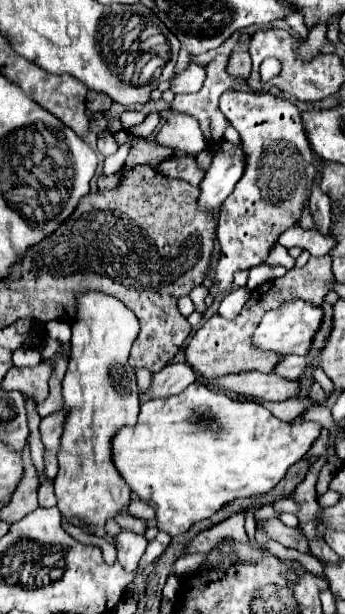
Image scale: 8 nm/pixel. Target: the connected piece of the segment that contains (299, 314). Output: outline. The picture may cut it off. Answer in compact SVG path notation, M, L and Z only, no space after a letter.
M294 300L294 302L282 304L280 308L264 314L262 322L258 324L258 328L252 336L252 344L254 344L254 348L262 348L264 352L278 352L280 356L290 356L290 354L304 356L310 350L310 342L312 342L316 330L320 328L320 322L322 322L320 306L302 302L302 300Z

